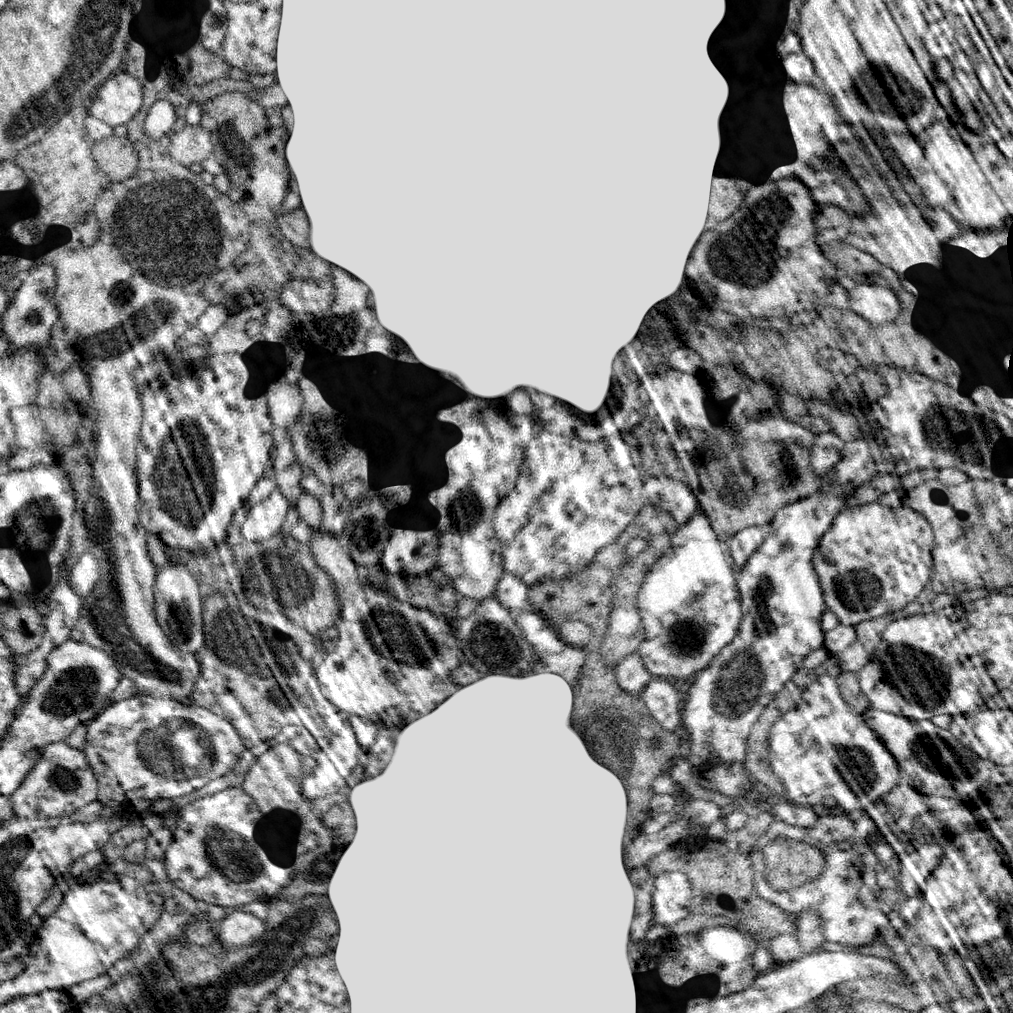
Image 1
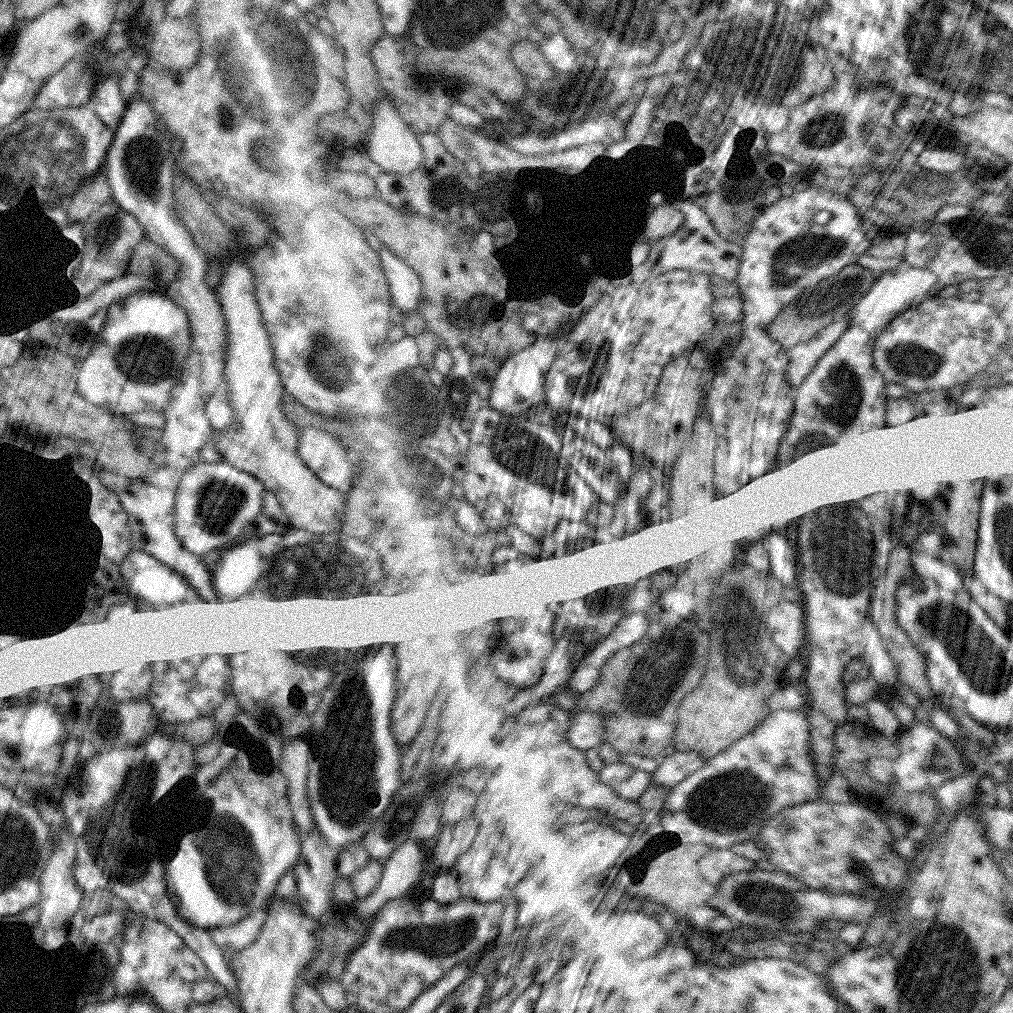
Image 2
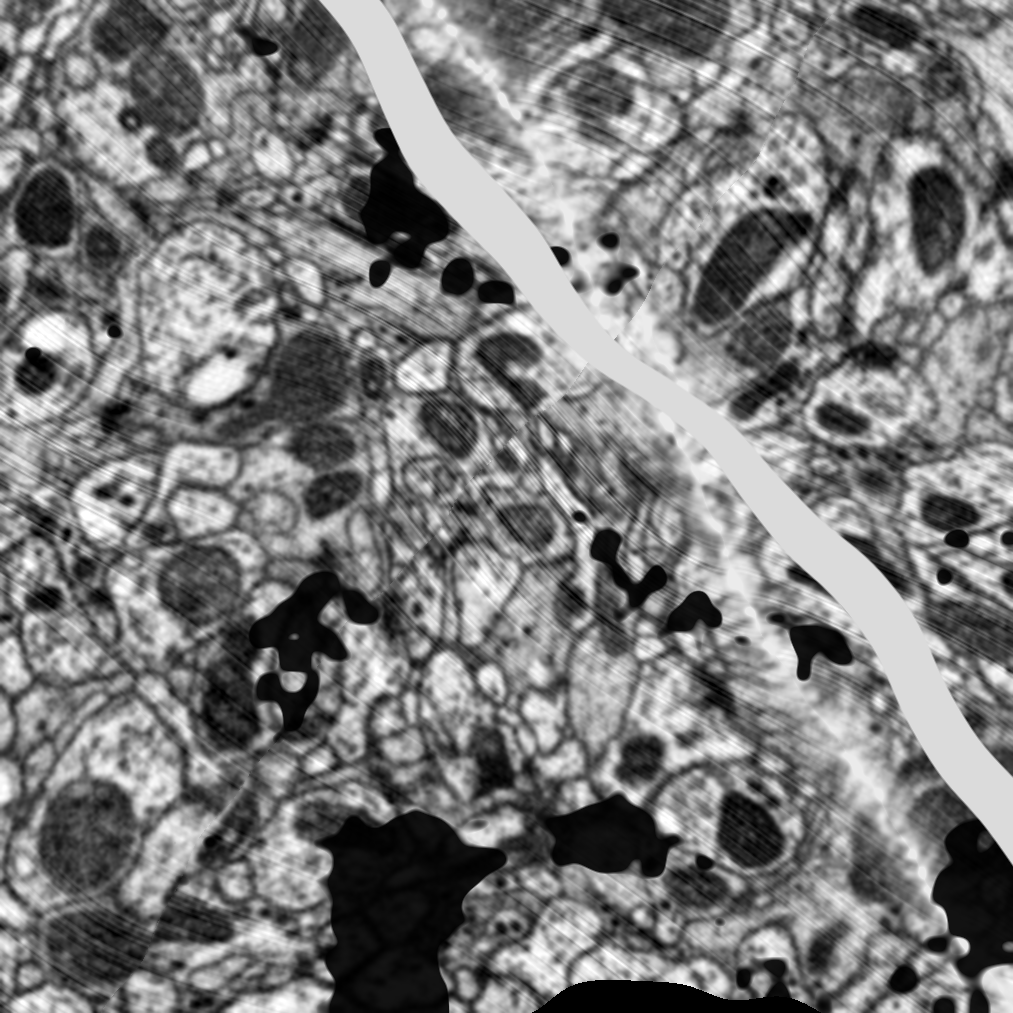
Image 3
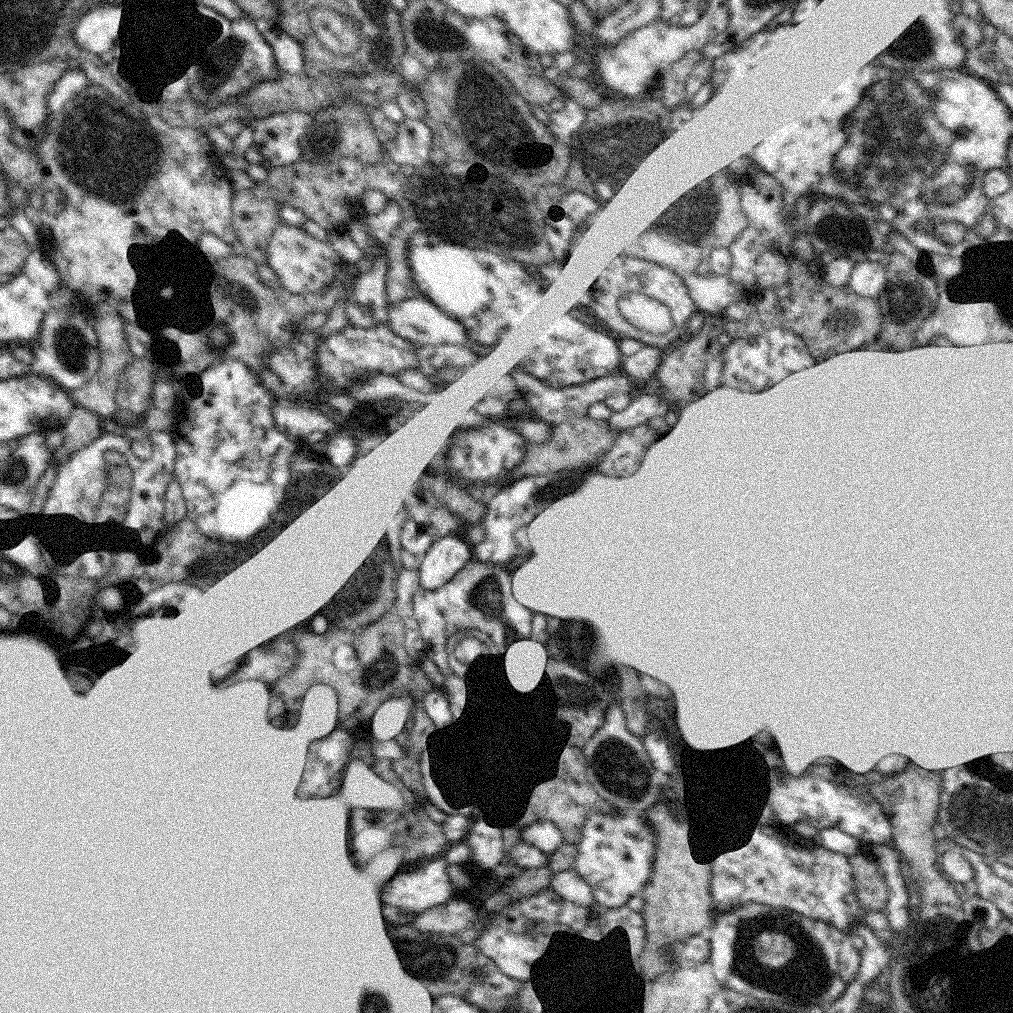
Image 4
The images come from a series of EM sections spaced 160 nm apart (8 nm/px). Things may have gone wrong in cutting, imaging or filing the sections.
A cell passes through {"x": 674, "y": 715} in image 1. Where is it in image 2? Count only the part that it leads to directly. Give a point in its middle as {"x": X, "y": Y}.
{"x": 781, "y": 553}

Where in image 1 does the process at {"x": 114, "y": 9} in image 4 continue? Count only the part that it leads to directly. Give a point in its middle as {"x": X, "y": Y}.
{"x": 116, "y": 103}

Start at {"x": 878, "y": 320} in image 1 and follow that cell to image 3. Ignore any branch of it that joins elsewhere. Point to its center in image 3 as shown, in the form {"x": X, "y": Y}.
{"x": 902, "y": 63}

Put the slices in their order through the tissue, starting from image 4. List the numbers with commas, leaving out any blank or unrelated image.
4, 3, 2, 1

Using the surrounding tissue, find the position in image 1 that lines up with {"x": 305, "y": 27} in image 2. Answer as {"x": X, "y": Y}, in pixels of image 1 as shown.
{"x": 213, "y": 191}

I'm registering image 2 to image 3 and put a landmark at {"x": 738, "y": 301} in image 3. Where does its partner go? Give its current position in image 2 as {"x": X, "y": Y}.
{"x": 803, "y": 285}

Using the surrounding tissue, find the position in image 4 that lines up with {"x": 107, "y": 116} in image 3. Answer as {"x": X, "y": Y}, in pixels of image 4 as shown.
{"x": 102, "y": 240}

